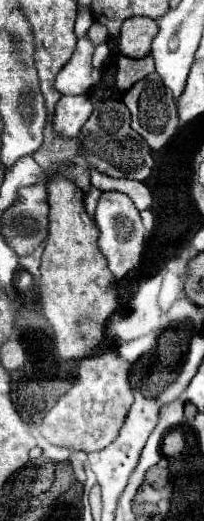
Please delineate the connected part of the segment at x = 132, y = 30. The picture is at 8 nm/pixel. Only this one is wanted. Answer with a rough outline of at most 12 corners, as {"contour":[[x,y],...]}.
{"contour":[[130,17],[122,25],[122,55],[140,59],[150,53],[158,23]]}

